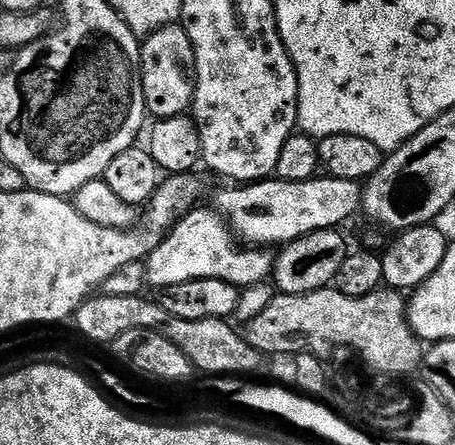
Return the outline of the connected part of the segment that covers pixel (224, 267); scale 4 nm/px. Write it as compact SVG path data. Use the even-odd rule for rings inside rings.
M197 206L178 220L169 229L162 241L151 251L145 262L146 281L150 287L152 285L157 287L157 290L164 290L195 279L219 279L225 283L234 284L241 290L248 288L250 284L262 283L271 272L271 256L265 253L268 251L257 246L240 246L241 248L237 248L236 243L238 244L238 241L229 225L216 211L210 210L208 212L203 206Z

